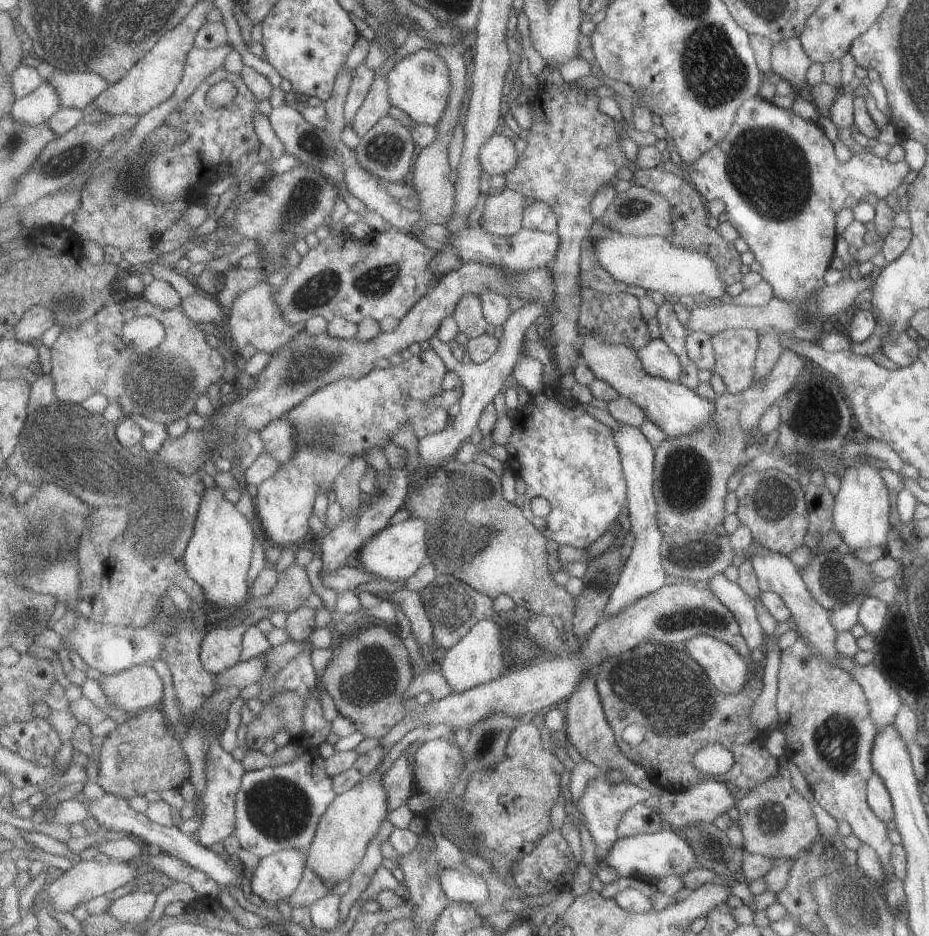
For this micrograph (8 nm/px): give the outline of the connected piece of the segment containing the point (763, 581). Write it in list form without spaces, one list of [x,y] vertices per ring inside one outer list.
[[[757,547],[749,558],[754,566],[759,586],[763,591],[773,591],[779,594],[785,604],[791,609],[792,617],[798,624],[797,630],[806,638],[814,648],[814,653],[825,659],[830,665],[834,664],[834,636],[836,632],[828,619],[828,610],[824,609],[811,594],[810,588],[803,580],[798,566],[787,556],[776,553],[767,547]]]

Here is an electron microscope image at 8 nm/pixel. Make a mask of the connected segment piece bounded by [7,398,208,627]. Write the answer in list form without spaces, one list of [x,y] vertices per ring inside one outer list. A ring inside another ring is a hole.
[[[55,398],[49,406],[28,415],[20,444],[8,458],[7,466],[19,481],[29,482],[35,488],[43,483],[53,483],[61,488],[67,488],[72,493],[78,492],[81,502],[95,509],[127,506],[137,498],[141,498],[149,505],[146,516],[130,520],[131,527],[138,525],[143,530],[140,533],[127,531],[122,538],[121,536],[116,538],[117,542],[111,546],[108,571],[101,581],[100,593],[91,602],[92,613],[88,618],[107,625],[147,627],[153,624],[156,610],[160,609],[160,602],[167,597],[167,588],[171,584],[178,586],[191,596],[199,607],[208,607],[202,586],[189,576],[184,561],[186,548],[194,533],[198,510],[207,489],[203,484],[204,472],[202,470],[186,475],[171,467],[152,463],[149,458],[142,456],[129,455],[129,460],[125,460],[123,456],[125,446],[116,437],[117,427],[118,423],[108,421],[104,415],[96,415],[85,410],[82,404],[66,403]]]

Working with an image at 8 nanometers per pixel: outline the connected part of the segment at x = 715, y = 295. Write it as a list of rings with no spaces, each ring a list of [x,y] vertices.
[[[609,231],[590,243],[594,246],[594,256],[598,264],[615,280],[624,284],[651,292],[657,290],[666,297],[672,294],[676,294],[677,297],[687,294],[705,295],[714,302],[725,294],[728,284],[721,280],[720,270],[714,259],[699,251],[677,246],[669,242],[667,237],[659,235],[638,237],[619,231]]]

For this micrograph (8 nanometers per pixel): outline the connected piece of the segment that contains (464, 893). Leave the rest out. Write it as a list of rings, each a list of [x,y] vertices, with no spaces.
[[[445,869],[440,871],[440,881],[444,893],[450,901],[463,901],[479,905],[487,900],[486,875],[460,872],[457,869]]]

